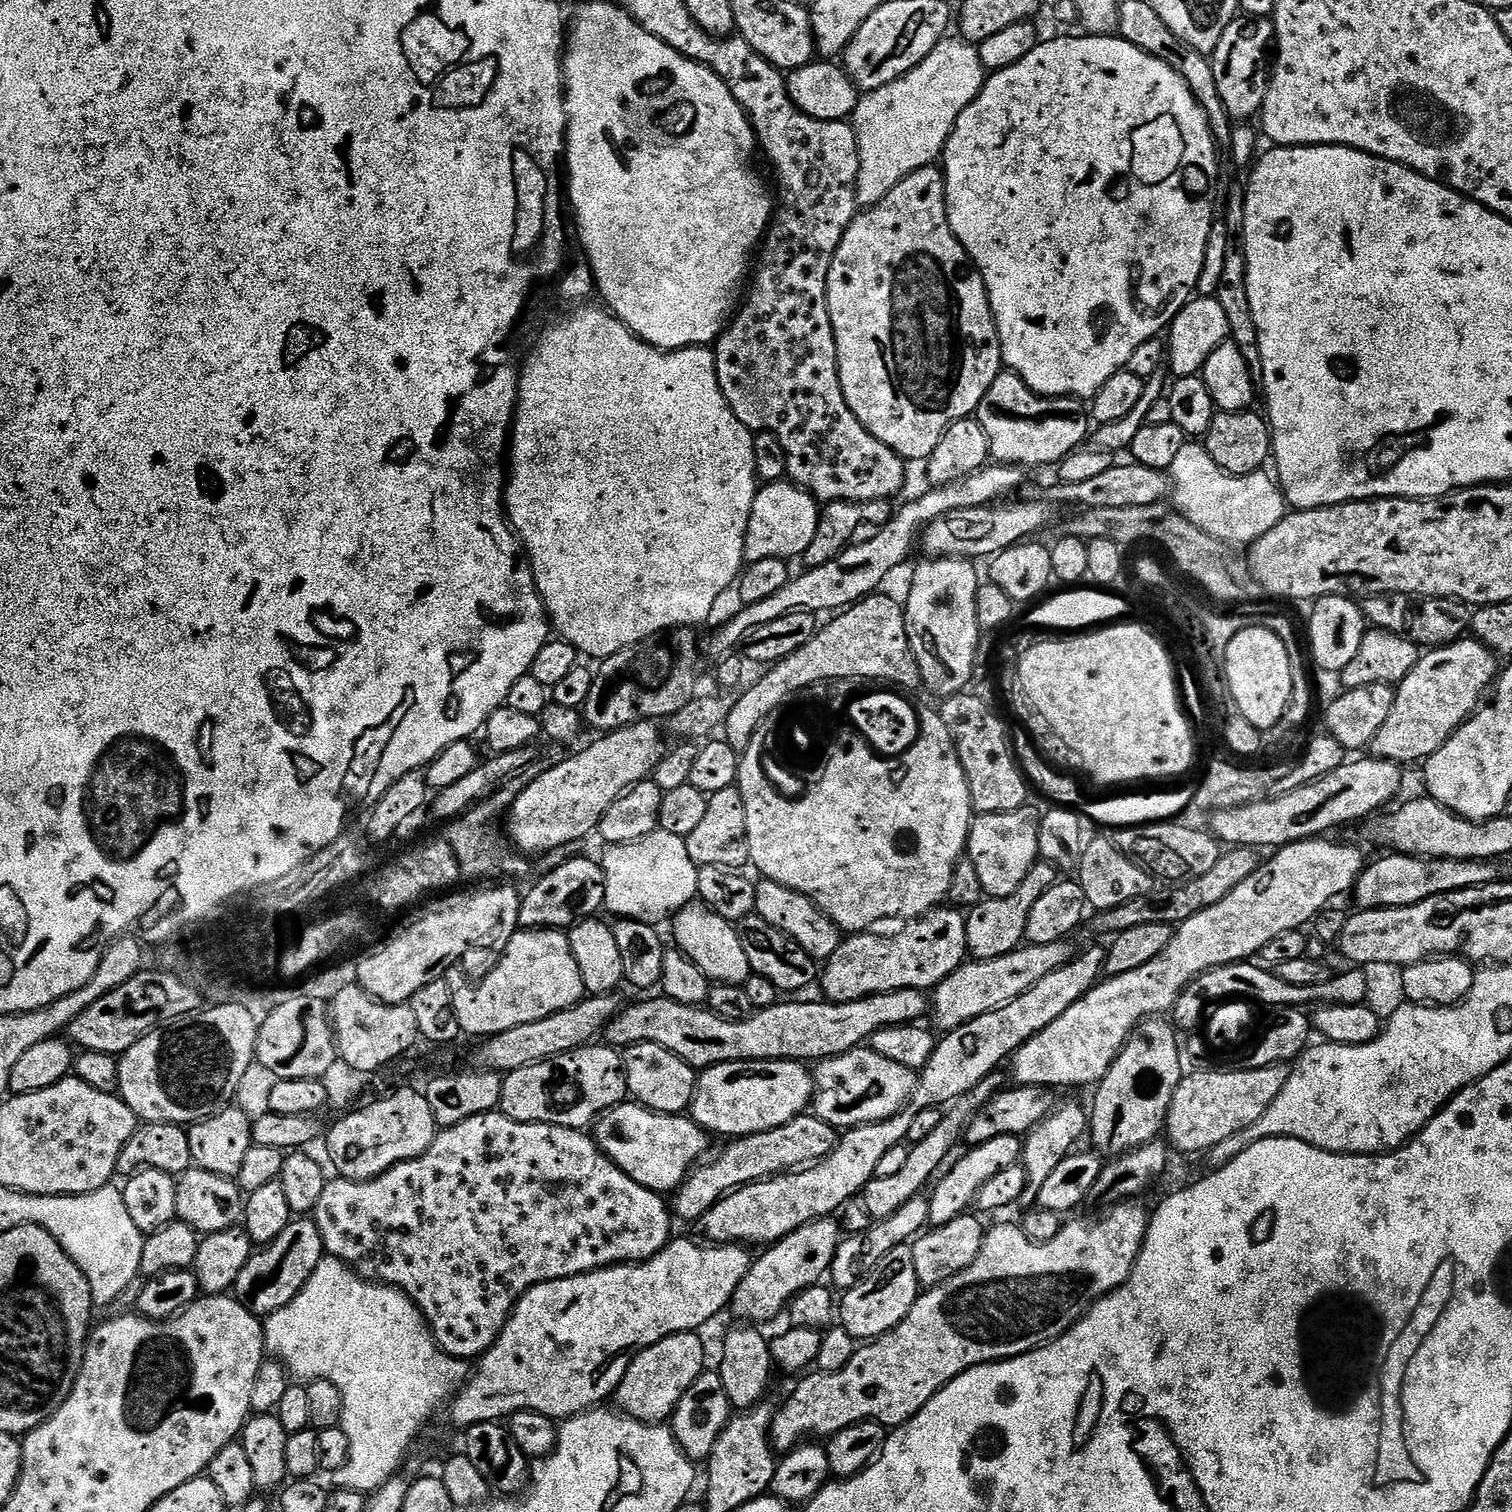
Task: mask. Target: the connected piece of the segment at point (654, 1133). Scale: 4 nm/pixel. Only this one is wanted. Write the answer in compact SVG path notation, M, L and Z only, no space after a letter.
M635 1102L611 1108L595 1121L595 1128L596 1145L630 1178L634 1178L634 1182L661 1194L675 1193L697 1161L705 1155L703 1152L710 1140L709 1133L698 1127L691 1115L652 1112Z

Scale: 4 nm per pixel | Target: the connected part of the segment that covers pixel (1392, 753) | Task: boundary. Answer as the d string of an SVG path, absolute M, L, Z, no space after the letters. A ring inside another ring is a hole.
M1461 638L1453 643L1433 647L1421 655L1410 674L1401 680L1396 688L1394 707L1390 709L1390 718L1382 725L1382 730L1372 739L1371 755L1377 760L1392 760L1407 766L1417 760L1423 762L1436 753L1457 730L1468 721L1468 717L1481 707L1485 699L1484 691L1493 687L1498 676L1498 657L1475 638Z

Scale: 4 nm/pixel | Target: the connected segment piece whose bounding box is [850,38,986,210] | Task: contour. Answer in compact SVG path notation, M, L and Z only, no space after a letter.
M945 38L934 46L934 50L914 70L907 72L902 78L890 82L873 92L865 92L856 101L850 123L856 129L856 141L860 151L860 169L856 183L856 203L861 209L873 208L902 178L914 174L914 170L931 168L941 159L946 142L954 130L954 122L958 122L958 114L974 102L974 98L982 90L986 79L986 69L980 57L979 47L968 40Z

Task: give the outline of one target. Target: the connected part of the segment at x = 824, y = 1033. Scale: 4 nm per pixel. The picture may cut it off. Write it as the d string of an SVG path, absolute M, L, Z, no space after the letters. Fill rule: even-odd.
M918 988L875 993L841 1004L805 1002L790 1005L777 1002L769 1008L753 1011L745 1020L724 1020L704 1006L659 999L640 1000L629 1008L621 1007L604 1029L603 1039L608 1039L605 1041L617 1050L634 1044L657 1044L697 1070L739 1060L829 1060L831 1056L841 1056L851 1048L871 1041L878 1030L923 1021L923 1016L925 1019L930 1012L929 997Z

